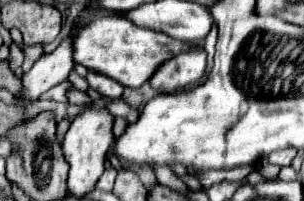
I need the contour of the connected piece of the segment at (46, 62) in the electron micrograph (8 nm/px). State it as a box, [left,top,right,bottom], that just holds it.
[20,34,74,100]

